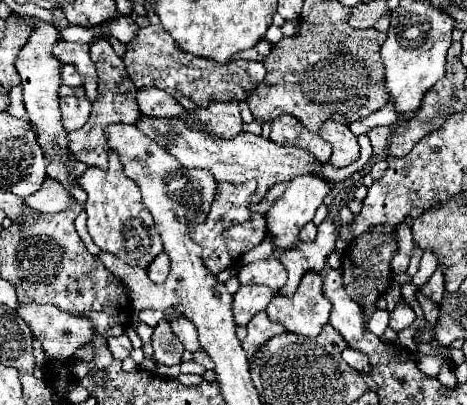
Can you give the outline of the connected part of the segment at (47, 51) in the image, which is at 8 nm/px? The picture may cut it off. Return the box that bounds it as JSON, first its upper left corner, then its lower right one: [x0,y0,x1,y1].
[16,20,78,186]

